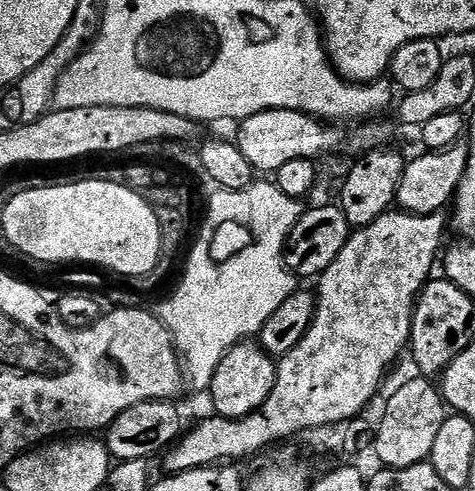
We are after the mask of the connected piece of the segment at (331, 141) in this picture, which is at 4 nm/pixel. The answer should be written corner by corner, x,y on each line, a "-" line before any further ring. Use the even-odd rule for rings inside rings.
262,111
242,120
238,126
237,142
241,153
245,153
249,165
253,165
259,173
279,171
281,165
285,165
285,161
318,160
319,155
333,150
339,143
338,133
331,128
334,126
316,119
314,115
307,115
303,111

